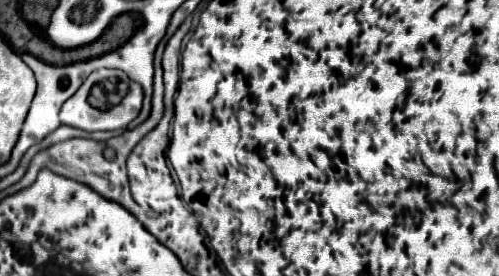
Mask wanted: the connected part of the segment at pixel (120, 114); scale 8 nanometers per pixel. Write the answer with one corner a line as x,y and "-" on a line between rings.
99,69
93,71
79,91
69,97
69,101
61,107
61,123
71,125
83,131
113,131
127,127
141,111
143,89
139,83
131,81
123,71
117,69

